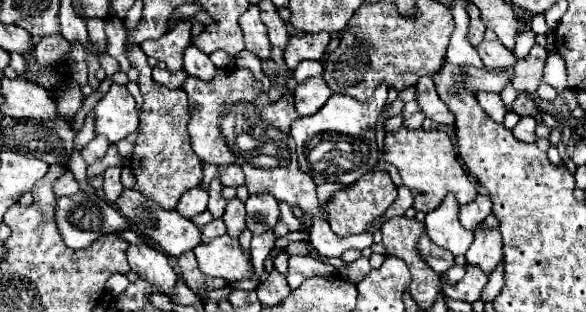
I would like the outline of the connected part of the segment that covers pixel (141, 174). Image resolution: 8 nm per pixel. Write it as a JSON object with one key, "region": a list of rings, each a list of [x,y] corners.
{"region":[[[138,45],[126,49],[126,55],[130,59],[130,65],[140,71],[138,87],[144,97],[140,115],[140,135],[130,157],[130,169],[136,177],[134,189],[154,199],[162,209],[176,209],[186,189],[192,189],[192,185],[198,185],[202,181],[202,161],[196,157],[196,153],[192,153],[186,129],[190,121],[188,97],[184,89],[166,89],[164,85],[152,79],[148,57]]]}

